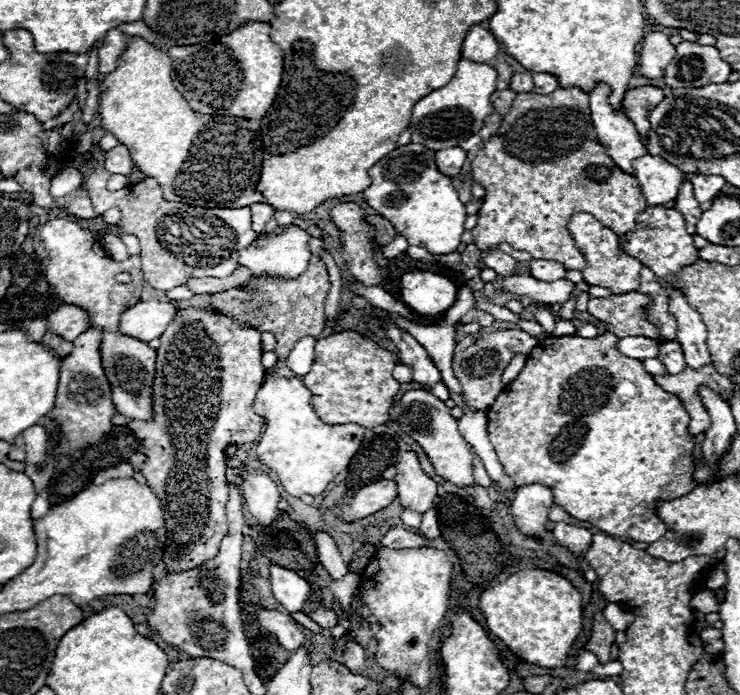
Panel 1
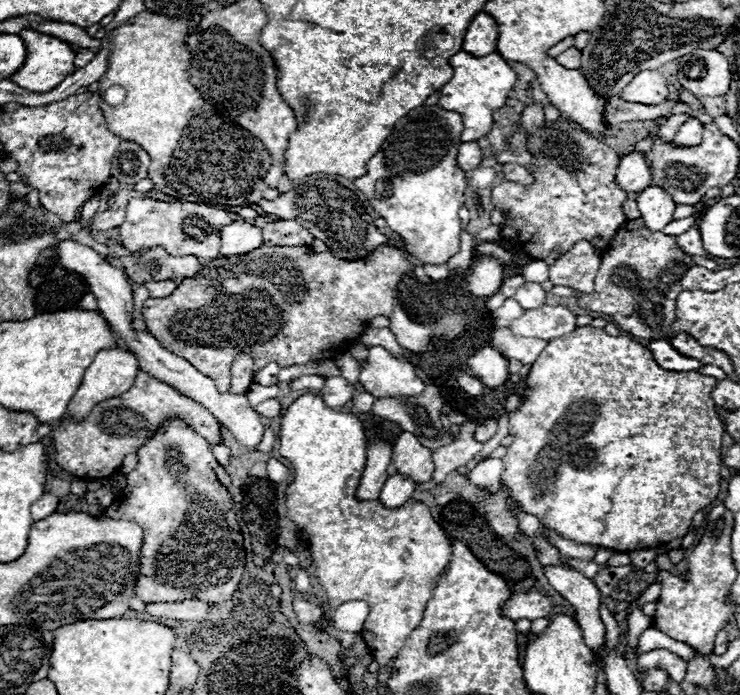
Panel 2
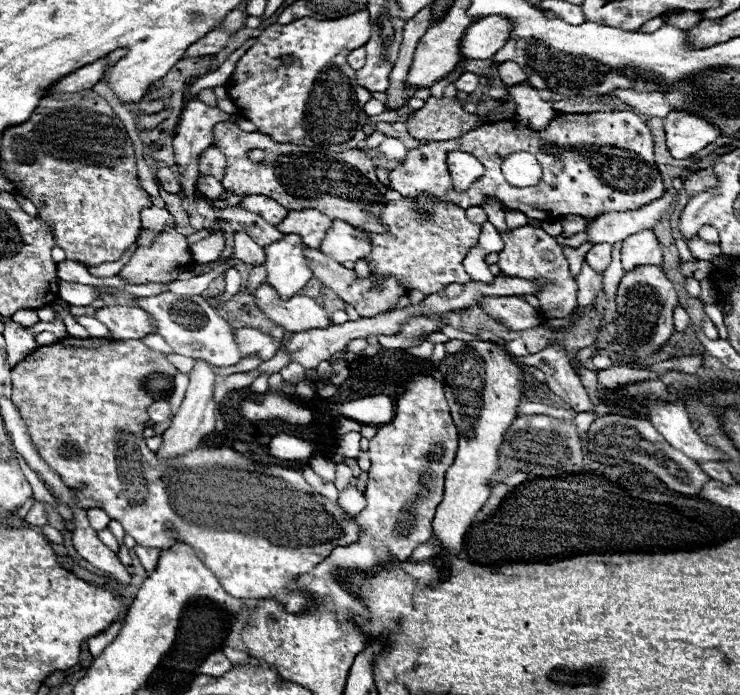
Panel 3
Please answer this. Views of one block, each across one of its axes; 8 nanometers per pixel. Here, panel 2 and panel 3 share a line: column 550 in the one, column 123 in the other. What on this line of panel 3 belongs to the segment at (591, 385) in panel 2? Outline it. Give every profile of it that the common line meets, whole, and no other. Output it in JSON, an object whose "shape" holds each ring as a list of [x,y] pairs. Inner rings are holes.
{"shape":[[[86,338],[86,346],[56,342],[36,348],[12,369],[12,402],[24,418],[40,458],[64,480],[80,508],[104,510],[124,526],[136,544],[158,550],[172,548],[178,542],[192,546],[196,556],[212,568],[224,590],[236,598],[274,598],[286,612],[306,612],[314,600],[296,588],[296,576],[324,562],[332,554],[332,548],[356,542],[360,538],[360,526],[338,502],[310,492],[312,486],[298,470],[256,462],[232,450],[228,444],[220,448],[198,446],[192,452],[184,452],[184,456],[160,460],[146,446],[142,434],[148,422],[148,404],[160,398],[146,390],[146,382],[152,376],[174,378],[176,368],[166,354],[150,350],[142,340]]]}

